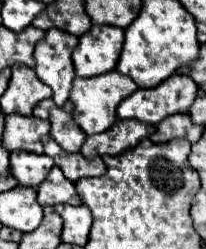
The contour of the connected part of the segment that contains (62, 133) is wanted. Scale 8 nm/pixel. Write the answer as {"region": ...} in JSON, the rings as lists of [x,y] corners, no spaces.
{"region":[[[52,99],[40,101],[34,109],[34,115],[52,123],[50,135],[56,143],[60,143],[60,147],[64,151],[70,151],[70,153],[80,151],[80,147],[86,139],[86,133],[74,121],[74,103],[72,101],[68,101],[64,107],[58,107],[56,103],[52,103]]]}

